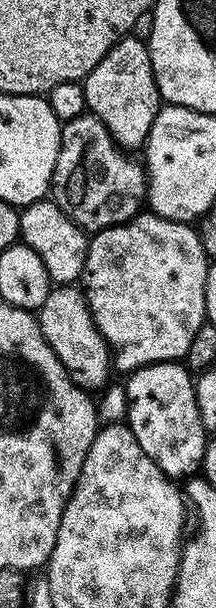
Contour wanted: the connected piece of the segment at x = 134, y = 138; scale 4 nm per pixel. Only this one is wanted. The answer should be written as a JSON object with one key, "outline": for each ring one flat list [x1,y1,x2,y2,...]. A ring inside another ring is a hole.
{"outline":[[131,38,118,39,113,49,109,49,109,53,105,53,105,57,101,57,95,68,81,80,87,111,99,118,115,142,124,149,142,148,146,144,161,106,150,46,144,40,142,43]]}

